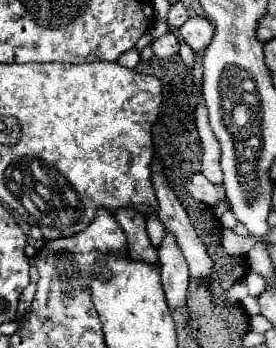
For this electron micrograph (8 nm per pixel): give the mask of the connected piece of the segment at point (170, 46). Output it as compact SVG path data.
M166 33L166 35L158 37L158 39L152 43L154 55L156 55L158 59L166 59L166 57L178 53L178 47L180 47L180 45L178 45L178 39L176 39L172 33Z

